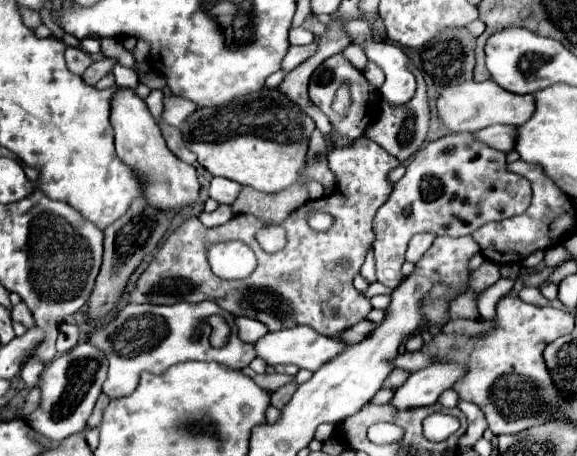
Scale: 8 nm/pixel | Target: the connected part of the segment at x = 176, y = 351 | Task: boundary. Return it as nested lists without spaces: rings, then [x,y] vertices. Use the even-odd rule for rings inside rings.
[[[204,300],[198,304],[190,302],[178,302],[172,306],[154,306],[154,304],[128,304],[122,308],[122,312],[106,326],[98,328],[92,332],[90,342],[102,352],[106,352],[110,370],[108,378],[102,386],[102,392],[110,398],[120,398],[126,394],[132,394],[140,382],[142,372],[150,374],[164,374],[170,366],[178,362],[188,362],[188,360],[204,360],[204,362],[218,362],[222,366],[228,366],[232,370],[242,370],[246,368],[254,358],[254,344],[246,344],[238,340],[238,330],[234,328],[234,316],[230,312],[222,312],[218,304]],[[218,314],[226,320],[230,326],[230,336],[228,342],[222,348],[212,348],[210,344],[210,326],[204,324],[206,316]],[[196,328],[202,328],[202,338],[198,342],[192,342],[192,332]]]

